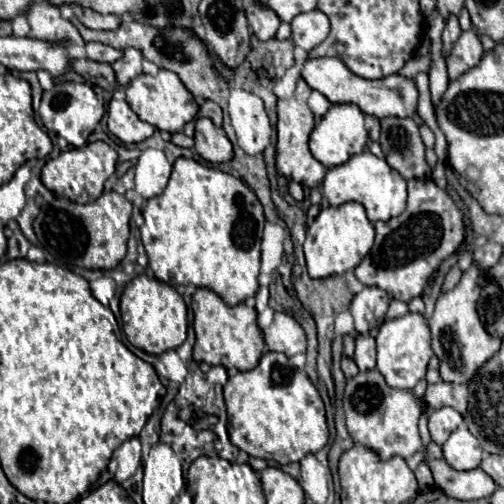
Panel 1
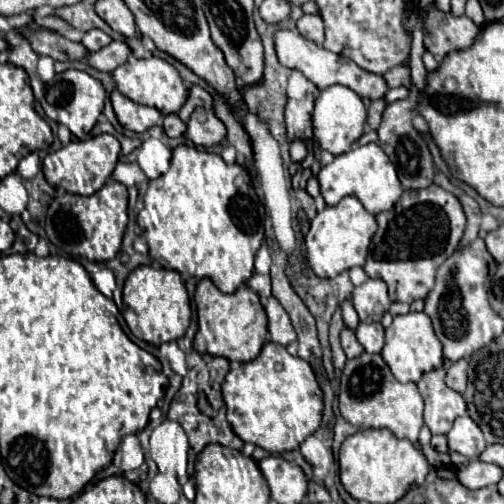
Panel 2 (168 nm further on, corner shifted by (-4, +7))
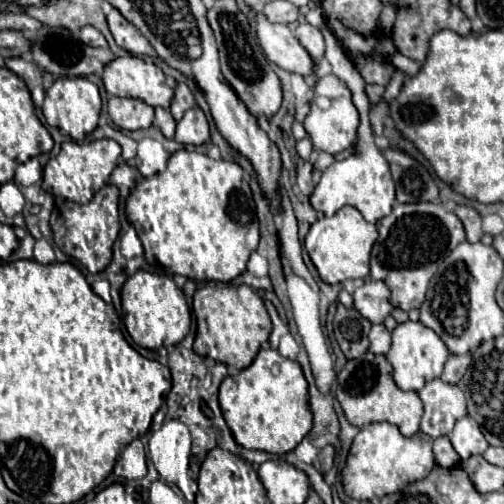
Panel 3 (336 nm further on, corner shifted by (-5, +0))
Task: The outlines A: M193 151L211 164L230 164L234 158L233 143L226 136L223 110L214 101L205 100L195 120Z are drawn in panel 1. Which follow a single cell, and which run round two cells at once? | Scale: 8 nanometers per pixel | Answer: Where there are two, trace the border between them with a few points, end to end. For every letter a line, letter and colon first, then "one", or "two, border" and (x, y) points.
A: two, border (197, 118), (206, 116), (217, 126), (223, 128)

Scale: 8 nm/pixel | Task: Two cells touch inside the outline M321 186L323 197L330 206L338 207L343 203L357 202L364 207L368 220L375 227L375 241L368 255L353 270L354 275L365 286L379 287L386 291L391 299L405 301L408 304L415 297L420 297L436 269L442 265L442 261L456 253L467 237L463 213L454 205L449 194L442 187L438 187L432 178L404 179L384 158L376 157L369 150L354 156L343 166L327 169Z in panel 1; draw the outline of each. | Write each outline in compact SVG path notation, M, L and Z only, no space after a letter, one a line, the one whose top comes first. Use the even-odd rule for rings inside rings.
M369 150L354 156L343 166L327 169L321 186L323 197L327 199L330 206L338 207L349 202L361 203L372 224L388 221L404 213L407 207L407 179L390 167L384 158L376 157Z
M432 178L407 180L407 193L407 207L404 213L385 222L373 223L375 241L372 249L353 271L360 283L369 287L379 287L386 291L391 299L405 301L408 304L424 293L436 269L442 265L446 257L458 251L458 247L465 242L467 235L463 224L463 213L454 205L449 194L442 187L438 187Z

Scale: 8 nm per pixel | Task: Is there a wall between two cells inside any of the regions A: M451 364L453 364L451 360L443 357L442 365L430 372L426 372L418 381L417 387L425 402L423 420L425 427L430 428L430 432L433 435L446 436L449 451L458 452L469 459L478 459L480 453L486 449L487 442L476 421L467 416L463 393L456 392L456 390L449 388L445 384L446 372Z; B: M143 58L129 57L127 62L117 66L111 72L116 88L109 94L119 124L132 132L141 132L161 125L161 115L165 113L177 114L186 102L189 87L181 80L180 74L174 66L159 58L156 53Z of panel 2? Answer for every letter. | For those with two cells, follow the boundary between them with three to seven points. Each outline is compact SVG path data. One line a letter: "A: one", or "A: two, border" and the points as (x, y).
A: two, border (466, 415), (460, 415), (445, 434)
B: two, border (115, 89), (138, 103), (155, 107), (161, 114)

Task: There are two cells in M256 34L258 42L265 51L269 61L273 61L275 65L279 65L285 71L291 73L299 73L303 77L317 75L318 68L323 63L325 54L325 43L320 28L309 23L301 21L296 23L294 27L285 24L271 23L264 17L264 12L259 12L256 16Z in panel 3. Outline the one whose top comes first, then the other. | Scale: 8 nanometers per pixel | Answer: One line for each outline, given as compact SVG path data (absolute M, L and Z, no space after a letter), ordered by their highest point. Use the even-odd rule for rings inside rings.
M264 12L258 13L256 24L258 42L269 61L285 71L299 73L303 77L317 75L315 61L296 39L293 27L269 22L264 17Z
M301 21L296 23L293 30L296 39L299 40L299 43L309 52L317 68L321 67L325 54L325 43L320 28Z

